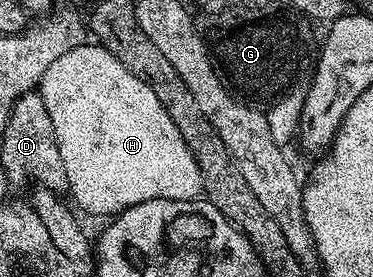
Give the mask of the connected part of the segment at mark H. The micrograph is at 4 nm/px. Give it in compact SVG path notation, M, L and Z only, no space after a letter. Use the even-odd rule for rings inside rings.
M76 46L71 52L59 56L59 60L47 68L39 93L43 96L43 104L47 104L51 124L55 124L59 156L63 156L63 168L67 168L68 193L73 193L74 200L87 213L116 216L129 206L143 204L143 200L193 200L202 193L197 162L183 136L179 136L175 120L167 116L167 108L159 104L159 96L151 92L149 85L132 74L104 46Z

